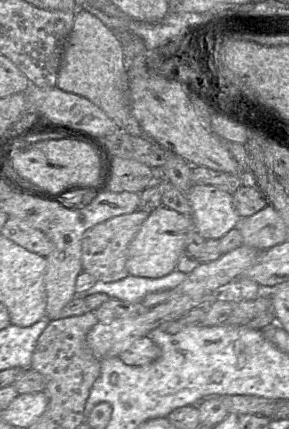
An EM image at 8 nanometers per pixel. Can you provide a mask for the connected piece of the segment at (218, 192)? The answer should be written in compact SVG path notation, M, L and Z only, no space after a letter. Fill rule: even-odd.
M194 184L187 193L187 198L192 207L194 228L204 239L219 240L241 220L233 205L233 194L216 186Z

